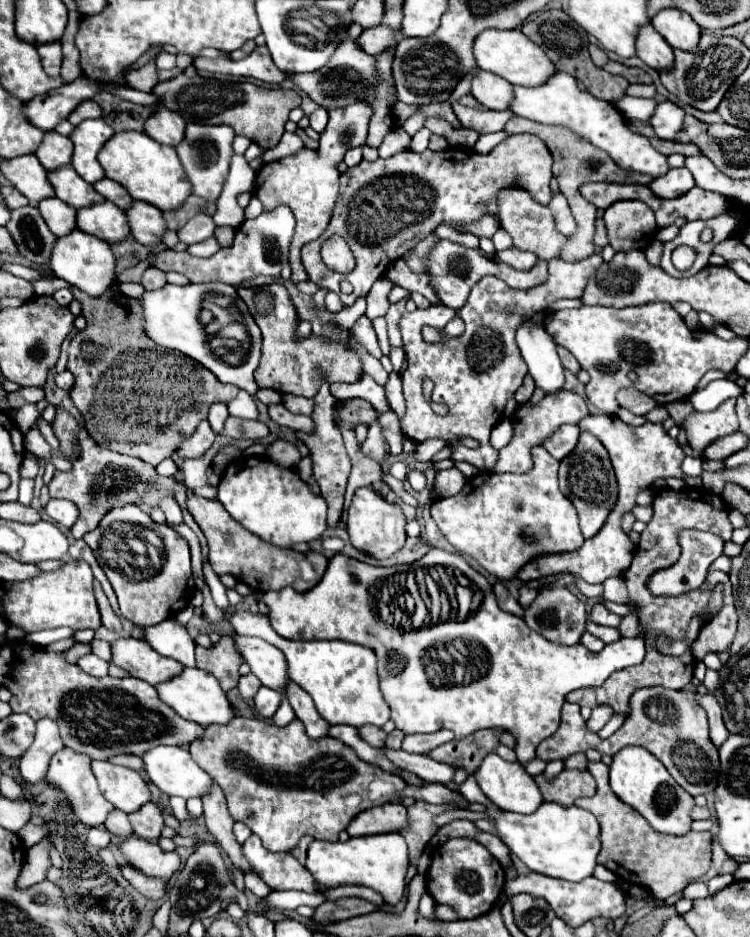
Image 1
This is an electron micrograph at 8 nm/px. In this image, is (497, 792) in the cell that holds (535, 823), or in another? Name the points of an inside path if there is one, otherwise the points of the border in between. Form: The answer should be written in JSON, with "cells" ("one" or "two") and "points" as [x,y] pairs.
{"cells":"two","points":[[474,775],[480,790],[488,797],[490,802],[493,802],[502,810],[530,815],[543,804],[543,801]]}

